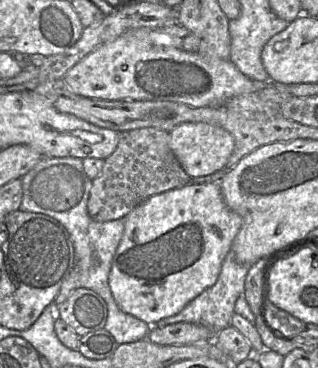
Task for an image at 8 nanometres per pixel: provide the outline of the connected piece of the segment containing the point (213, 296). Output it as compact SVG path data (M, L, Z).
M230 250L223 261L219 277L214 285L205 289L190 301L179 313L161 319L151 327L162 328L171 324L188 322L206 326L213 331L213 333L218 333L230 325L231 318L235 313L234 308L236 300L242 296L244 292L244 284L248 270L249 265L239 262L234 251Z

